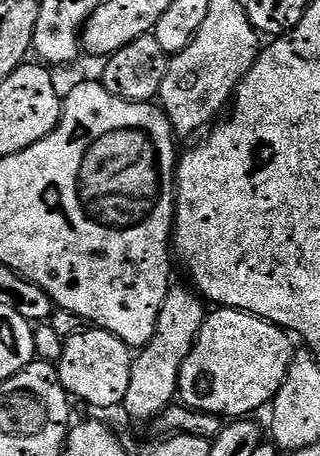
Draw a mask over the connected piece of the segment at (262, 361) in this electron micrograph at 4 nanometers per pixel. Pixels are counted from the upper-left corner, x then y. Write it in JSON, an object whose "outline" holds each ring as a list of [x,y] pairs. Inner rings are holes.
{"outline":[[[221,307],[208,311],[199,336],[195,339],[195,348],[181,366],[178,399],[188,408],[224,418],[247,418],[255,414],[251,412],[257,411],[258,408],[266,409],[281,390],[291,369],[291,362],[297,355],[297,349],[291,345],[290,339],[292,340],[292,337],[287,329],[270,324],[252,312]]]}

